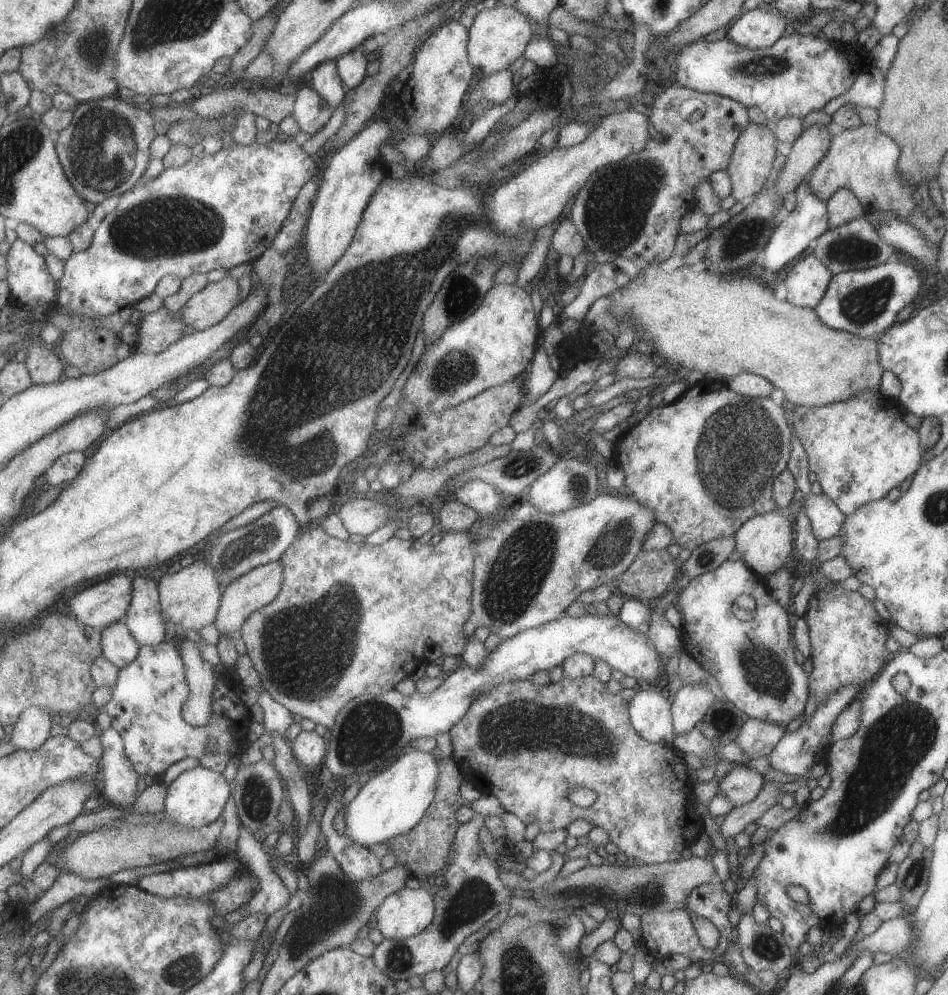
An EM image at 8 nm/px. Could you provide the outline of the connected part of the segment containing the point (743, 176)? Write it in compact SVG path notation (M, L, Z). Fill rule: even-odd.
M749 124L738 140L734 143L733 153L726 167L726 174L730 183L730 196L735 203L741 203L744 199L755 197L761 190L774 160L777 141L772 136L771 125L760 126Z

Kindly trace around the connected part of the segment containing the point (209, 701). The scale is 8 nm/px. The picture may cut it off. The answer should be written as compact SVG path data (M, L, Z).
M185 640L181 648L186 680L190 684L190 699L182 709L182 716L190 726L206 728L214 714L214 691L218 682L213 674L214 666L203 660L195 642Z

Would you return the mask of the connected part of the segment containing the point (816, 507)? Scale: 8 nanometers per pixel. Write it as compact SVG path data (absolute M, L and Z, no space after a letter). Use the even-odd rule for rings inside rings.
M820 493L805 497L802 510L810 521L813 535L818 541L840 534L846 517L826 495Z

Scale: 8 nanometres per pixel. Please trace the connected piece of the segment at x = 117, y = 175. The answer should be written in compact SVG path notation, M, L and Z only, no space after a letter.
M118 96L81 103L72 124L56 135L59 159L79 197L91 207L109 197L119 199L143 178L152 160L152 145L158 133L157 120L149 106L136 105Z

